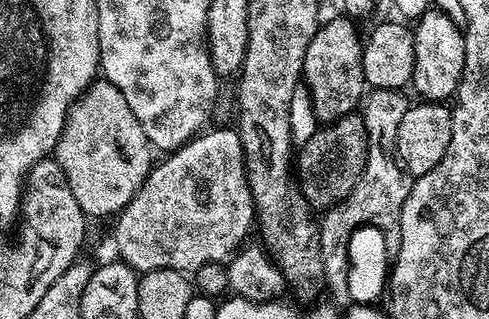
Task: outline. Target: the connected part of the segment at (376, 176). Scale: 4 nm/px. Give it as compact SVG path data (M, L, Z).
M376 88L368 93L361 112L369 133L366 168L362 171L362 177L358 179L357 185L346 199L338 204L343 210L347 209L347 212L343 222L339 222L337 226L339 228L337 234L343 234L341 224L349 224L349 230L355 234L361 226L376 221L377 216L389 218L404 211L403 204L409 196L409 190L412 189L414 177L398 164L396 157L390 151L385 152L385 149L389 150L394 145L399 118L404 116L409 106L408 100L402 96L398 89Z

